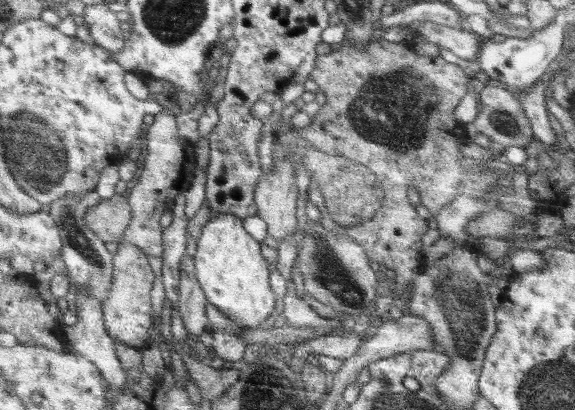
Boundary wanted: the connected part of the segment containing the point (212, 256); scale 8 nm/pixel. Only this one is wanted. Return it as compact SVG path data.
M233 215L210 218L196 243L196 254L197 275L201 275L200 286L205 287L209 303L235 323L247 328L261 327L275 307L275 295L267 281L269 269L259 251L259 241L243 229L241 218Z

